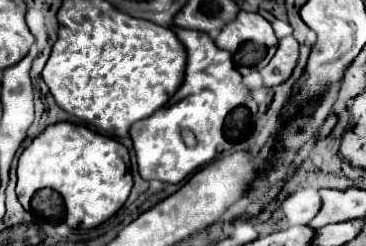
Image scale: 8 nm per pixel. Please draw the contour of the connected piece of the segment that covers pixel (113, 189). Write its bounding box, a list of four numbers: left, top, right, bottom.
[17,123,133,229]

